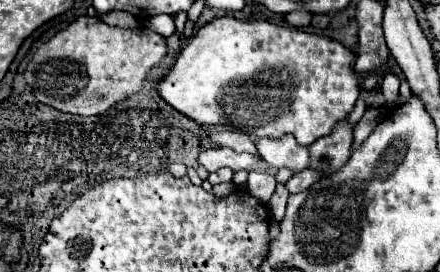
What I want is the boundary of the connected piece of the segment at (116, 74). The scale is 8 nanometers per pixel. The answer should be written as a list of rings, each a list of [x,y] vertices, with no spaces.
[[[79,16],[65,30],[45,42],[25,70],[35,98],[61,112],[97,116],[143,88],[147,72],[167,54],[161,34],[107,26],[95,16]]]

